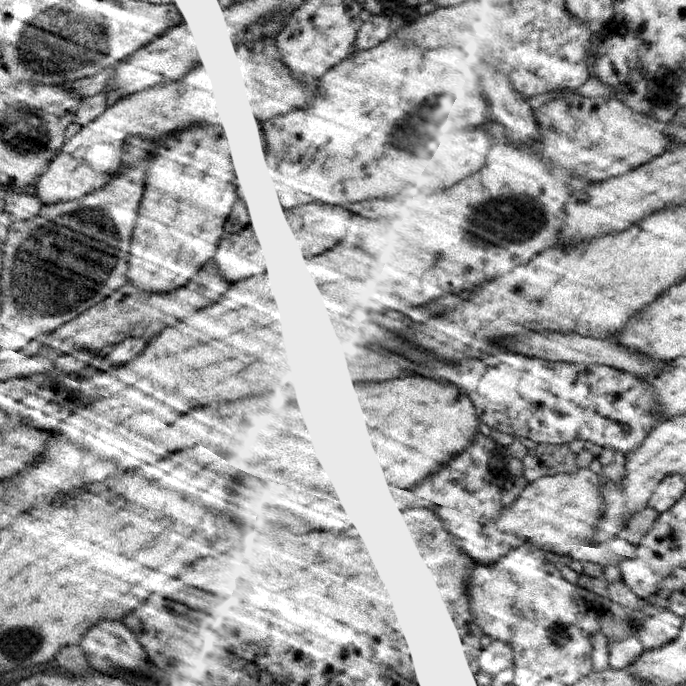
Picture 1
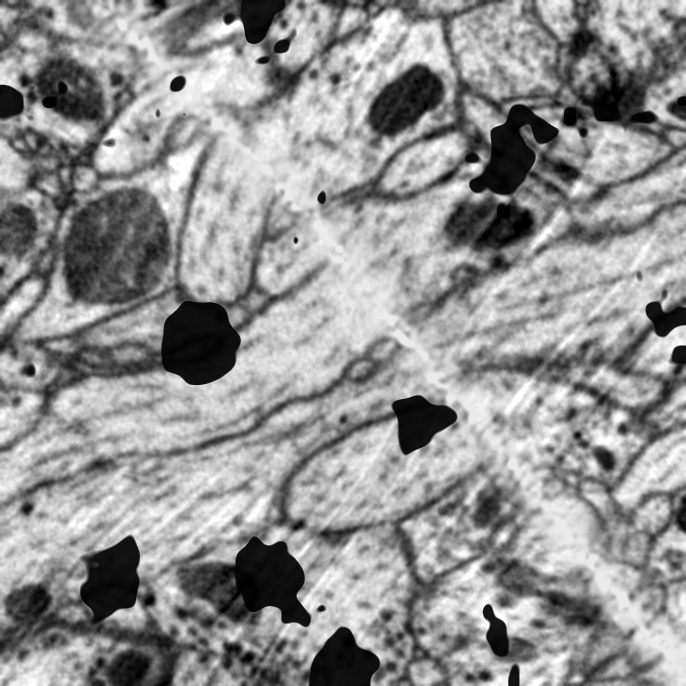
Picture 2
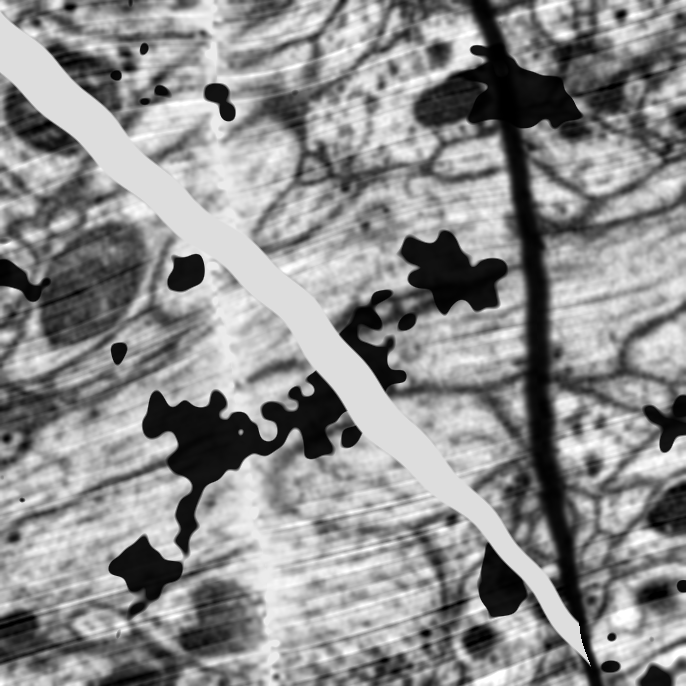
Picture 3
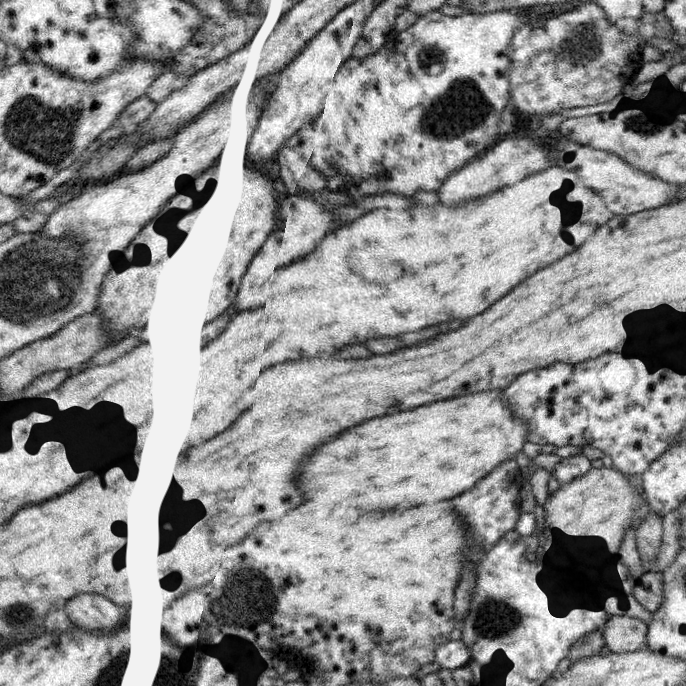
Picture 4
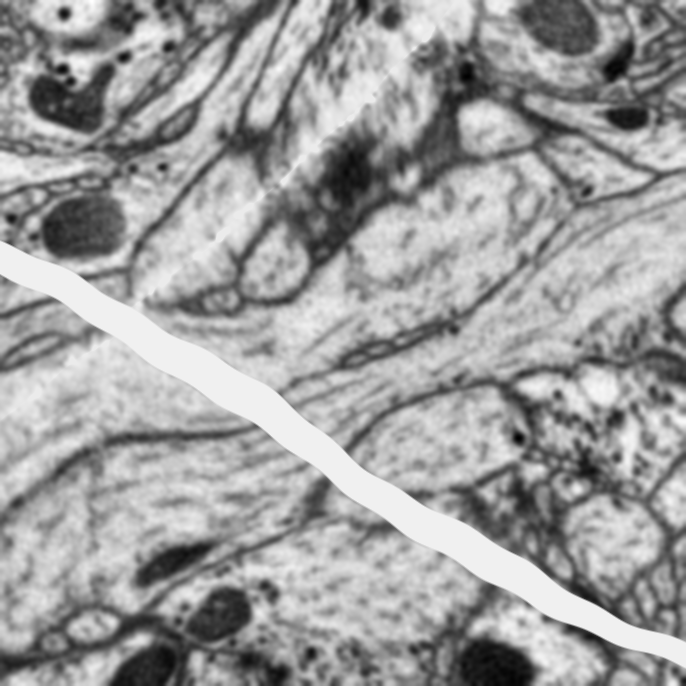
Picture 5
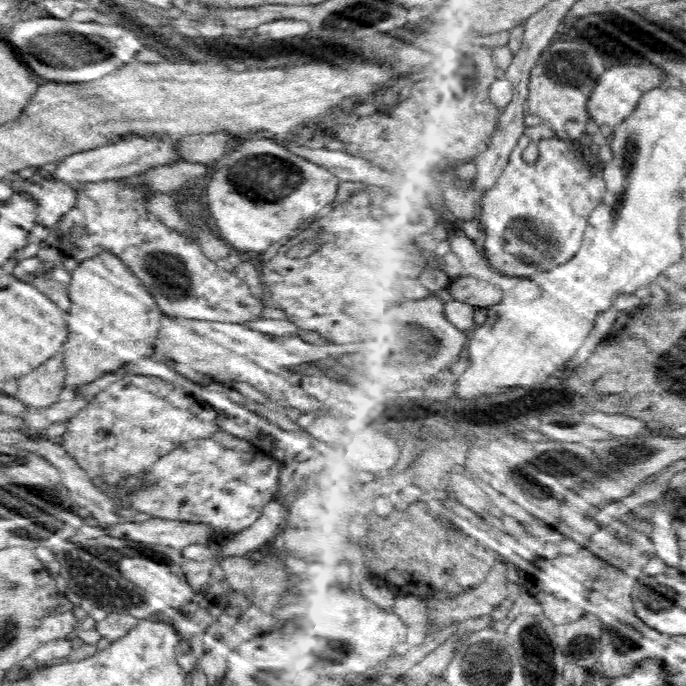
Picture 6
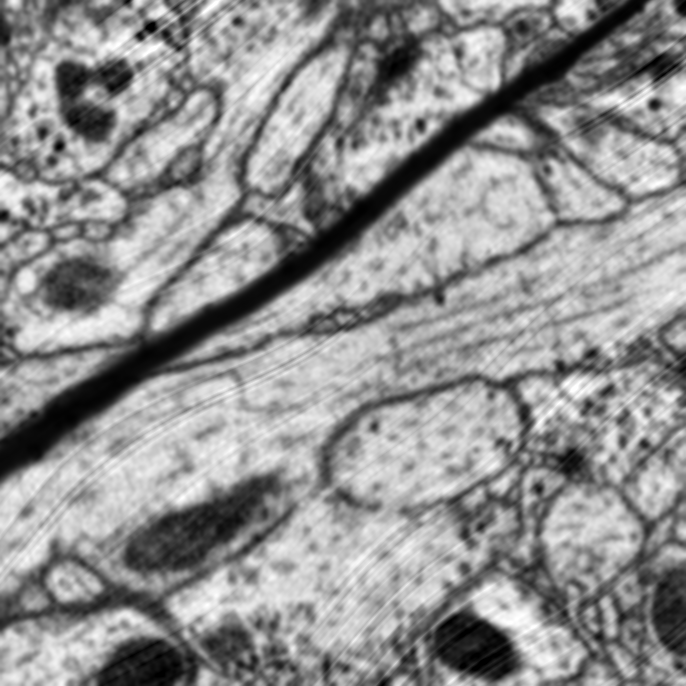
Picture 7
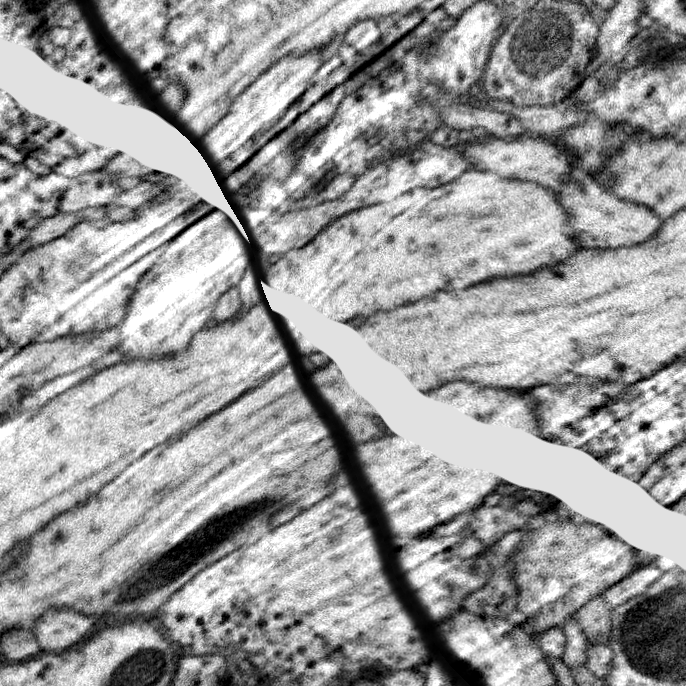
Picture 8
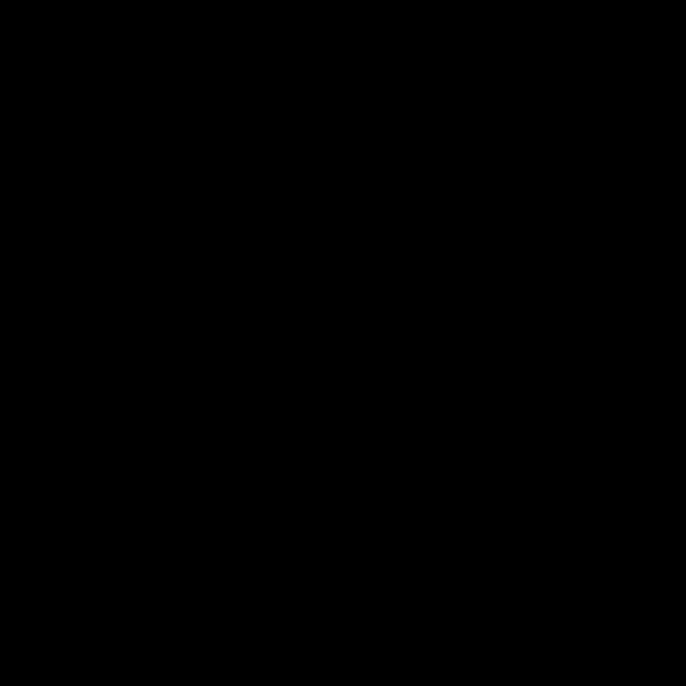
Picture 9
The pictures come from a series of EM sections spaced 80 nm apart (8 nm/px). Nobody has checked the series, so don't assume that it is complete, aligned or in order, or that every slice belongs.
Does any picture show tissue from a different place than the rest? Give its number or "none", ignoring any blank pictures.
6

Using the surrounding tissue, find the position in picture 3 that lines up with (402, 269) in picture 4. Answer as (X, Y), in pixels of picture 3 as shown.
(393, 225)

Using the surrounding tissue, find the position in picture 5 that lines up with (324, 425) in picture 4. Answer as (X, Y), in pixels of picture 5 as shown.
(345, 423)

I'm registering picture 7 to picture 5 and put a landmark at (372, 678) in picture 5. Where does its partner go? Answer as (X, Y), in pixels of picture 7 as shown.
(365, 679)

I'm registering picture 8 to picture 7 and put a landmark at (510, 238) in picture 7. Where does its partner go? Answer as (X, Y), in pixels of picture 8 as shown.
(513, 260)

